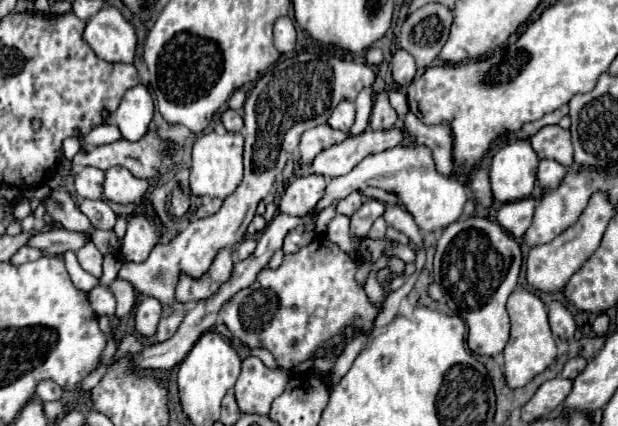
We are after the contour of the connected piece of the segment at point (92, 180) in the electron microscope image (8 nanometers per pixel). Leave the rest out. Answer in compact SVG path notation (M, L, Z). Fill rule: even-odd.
M83 168L77 178L75 178L75 192L83 198L89 200L97 200L103 194L103 180L105 180L105 172L99 168Z

